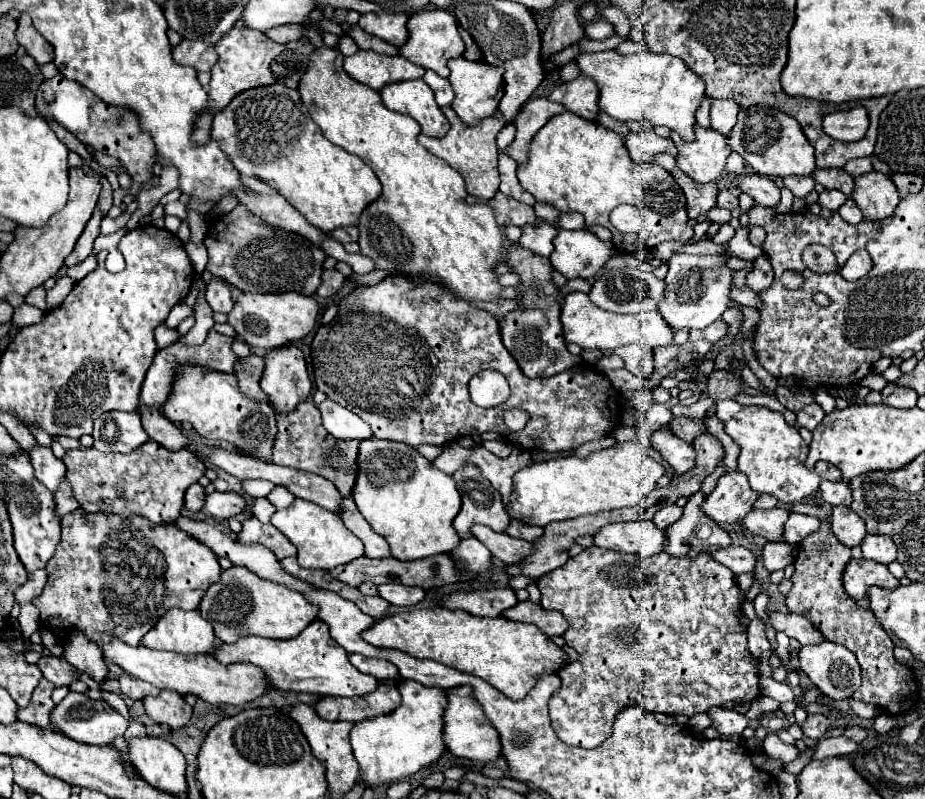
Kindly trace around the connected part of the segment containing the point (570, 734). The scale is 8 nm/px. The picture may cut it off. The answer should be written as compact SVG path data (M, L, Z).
M588 547L582 553L570 557L562 567L556 569L556 573L542 575L536 585L538 585L540 595L542 595L540 605L544 609L560 611L564 615L564 619L568 621L568 629L564 631L562 637L564 637L566 645L570 645L574 651L578 651L578 661L572 661L570 665L566 665L558 673L558 677L562 679L562 685L550 697L550 703L548 703L552 727L554 727L556 735L566 745L584 747L584 749L598 747L602 741L606 741L608 735L612 735L612 725L614 725L616 715L630 705L642 707L646 713L666 713L666 715L686 715L686 717L690 717L690 715L696 715L696 713L704 713L710 707L726 705L728 701L750 703L762 693L760 691L760 679L758 679L758 665L760 663L752 655L748 655L746 627L740 623L740 615L738 615L738 613L742 613L742 603L744 603L746 595L738 589L736 575L728 567L722 567L714 559L710 559L710 555L700 553L696 559L690 559L690 557L672 557L668 553L658 553L658 555L652 555L648 559L638 559L638 555L626 555L626 553L616 553L616 551L608 551L608 549Z

